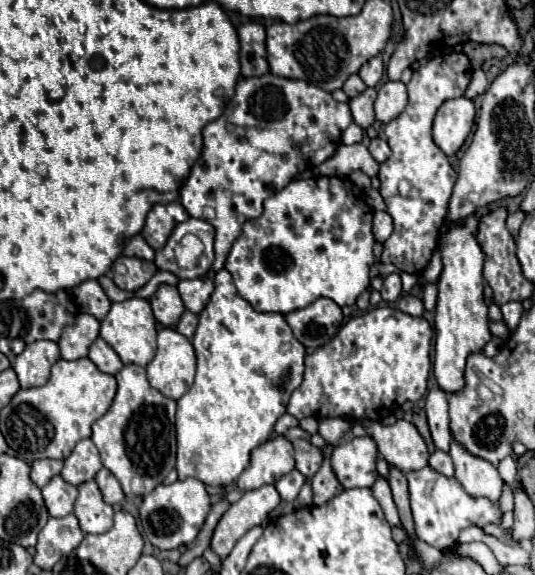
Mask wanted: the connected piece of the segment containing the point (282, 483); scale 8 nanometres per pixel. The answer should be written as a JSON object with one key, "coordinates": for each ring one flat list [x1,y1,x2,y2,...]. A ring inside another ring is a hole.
{"coordinates":[[292,469,290,473,282,475,276,481,276,489,278,489,278,493,280,493,280,497,284,501,294,501,296,495,298,495,298,491,300,491,300,487,304,485,304,481,306,481,306,477,298,469]]}

